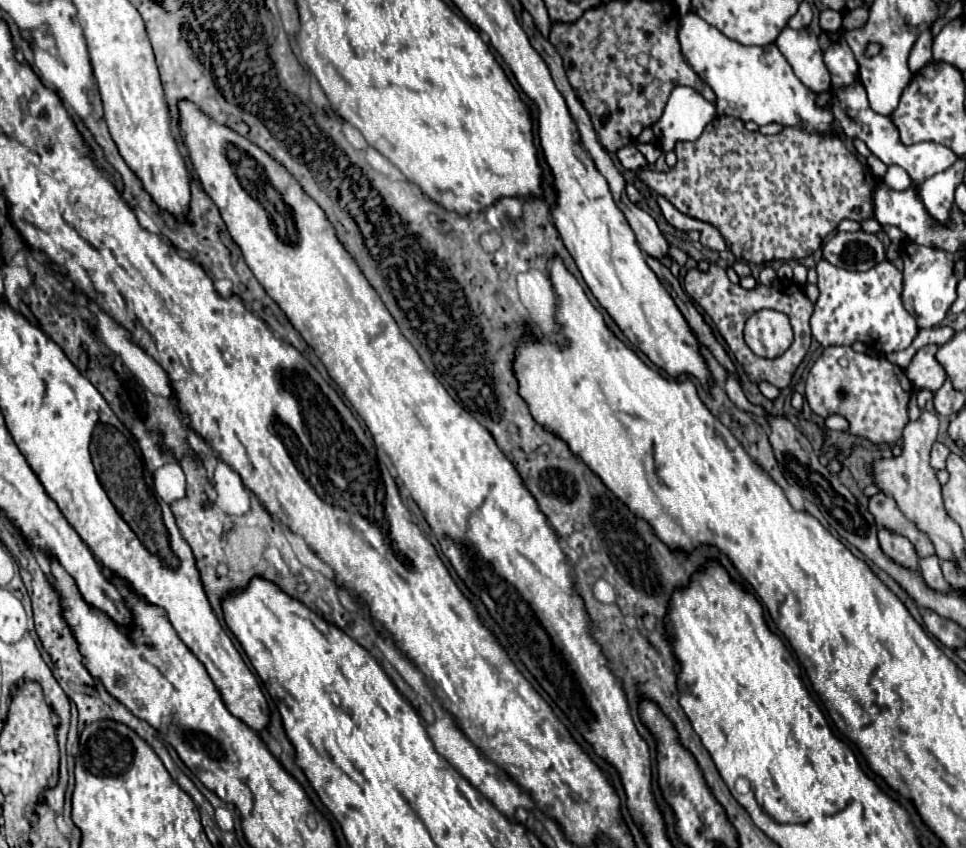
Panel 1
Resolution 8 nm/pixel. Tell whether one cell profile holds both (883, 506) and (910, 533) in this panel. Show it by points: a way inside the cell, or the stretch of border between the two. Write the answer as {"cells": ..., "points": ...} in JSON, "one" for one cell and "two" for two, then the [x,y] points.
{"cells":"one","points":[[895,519]]}

